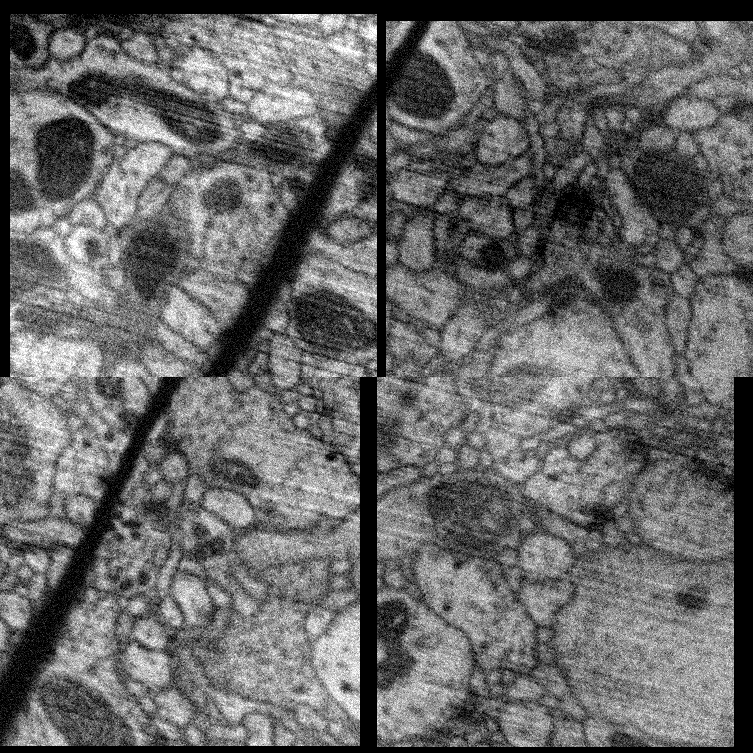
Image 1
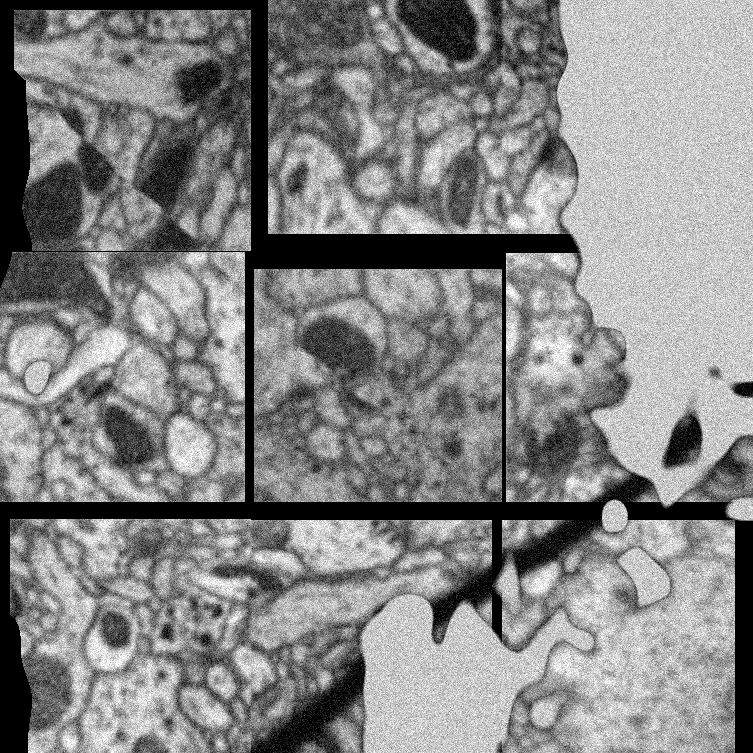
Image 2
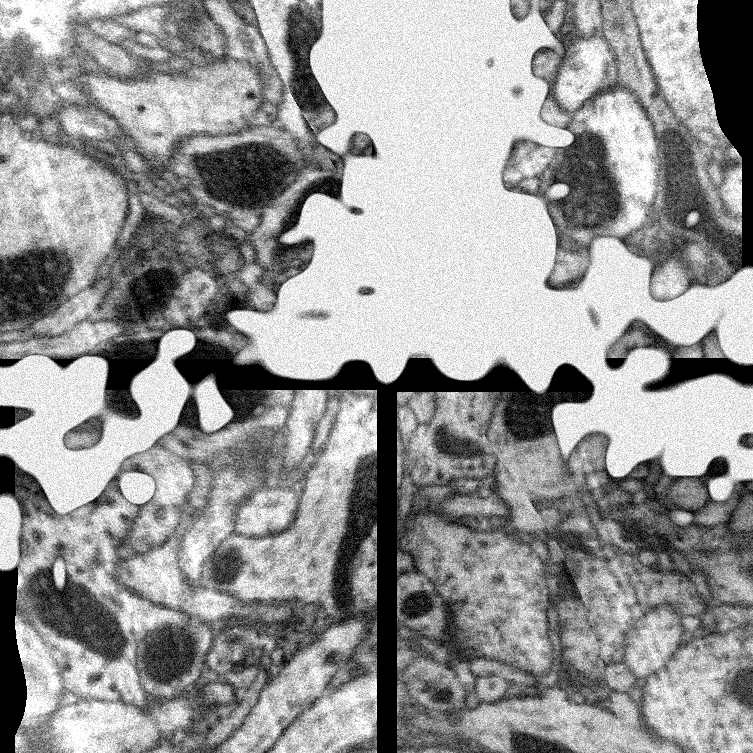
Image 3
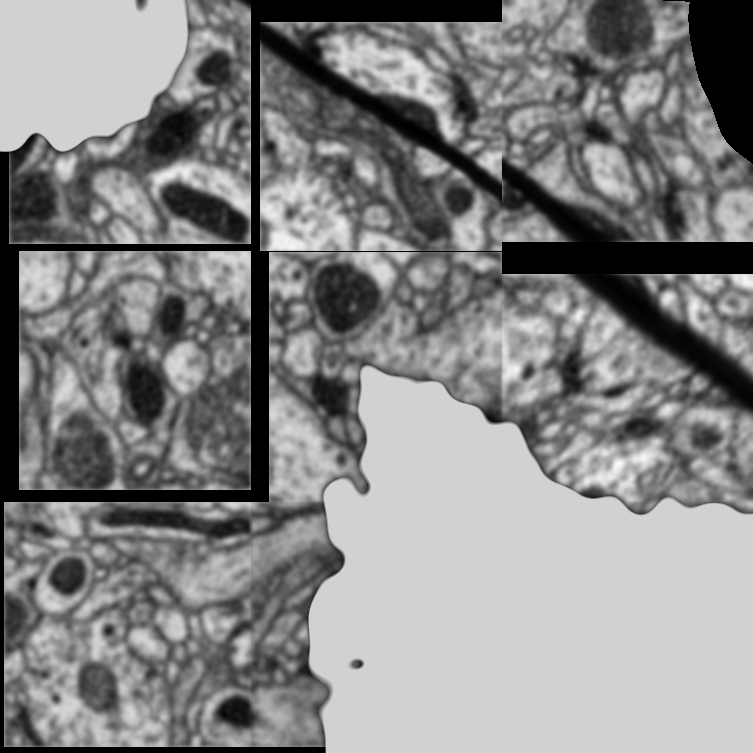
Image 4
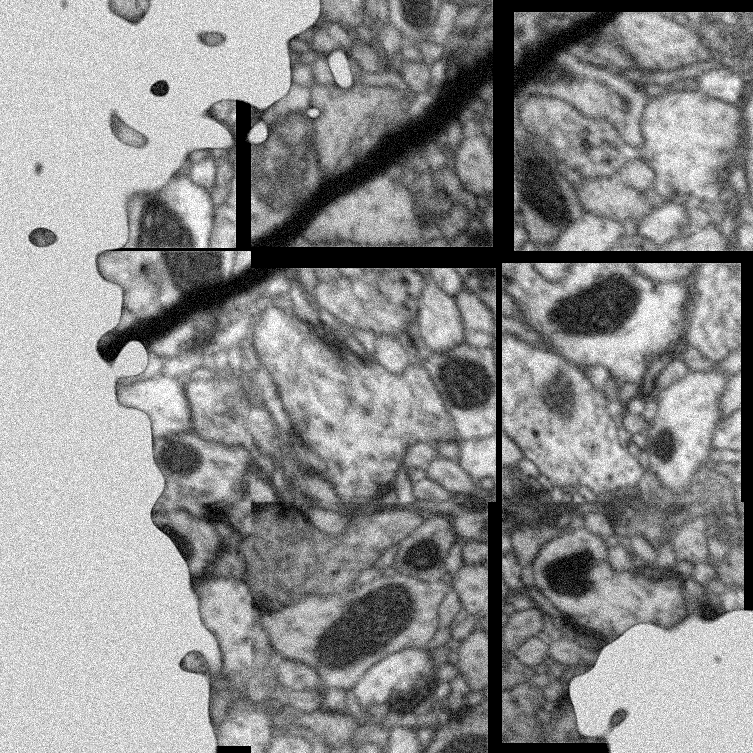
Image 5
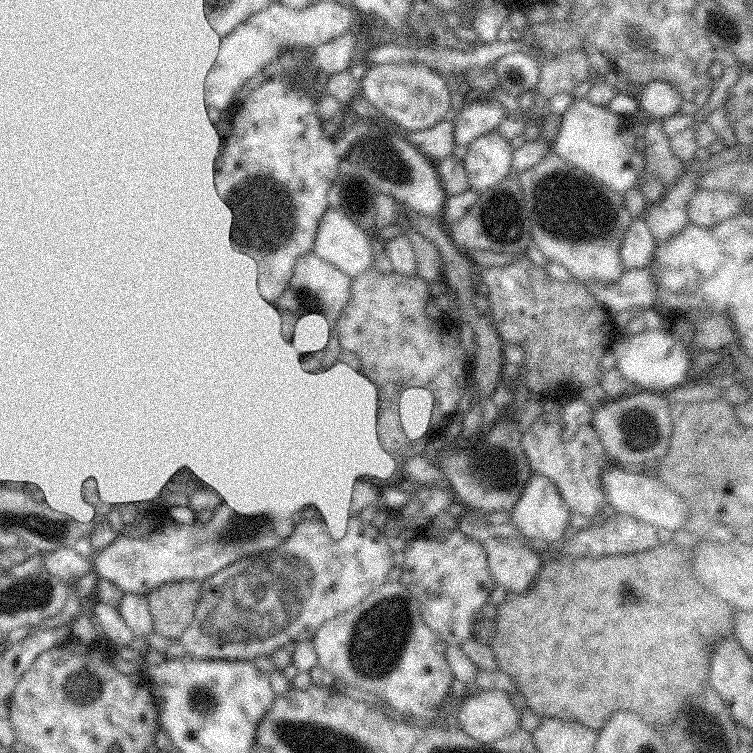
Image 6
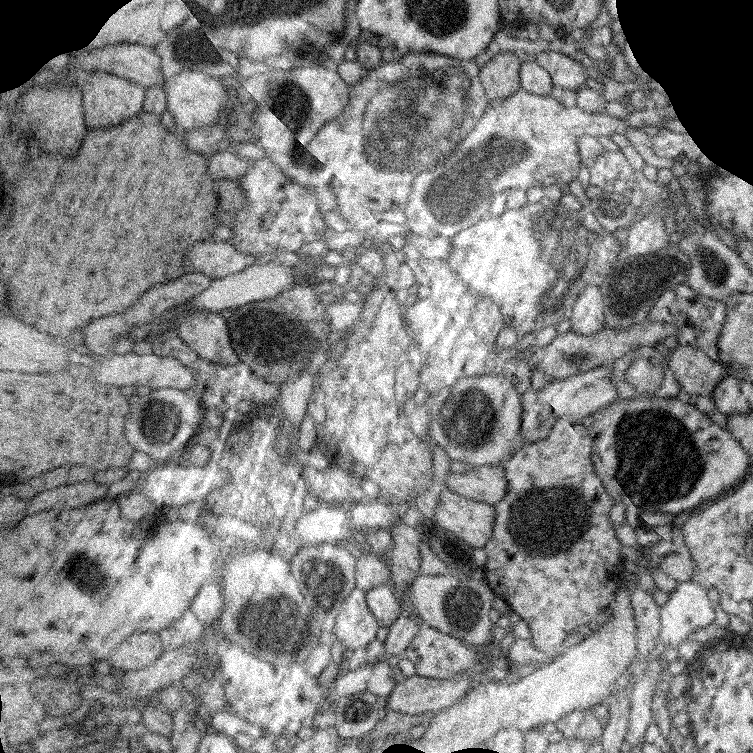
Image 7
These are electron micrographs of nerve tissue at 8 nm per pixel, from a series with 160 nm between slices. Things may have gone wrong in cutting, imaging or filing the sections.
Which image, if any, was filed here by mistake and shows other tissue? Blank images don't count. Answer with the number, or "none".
3

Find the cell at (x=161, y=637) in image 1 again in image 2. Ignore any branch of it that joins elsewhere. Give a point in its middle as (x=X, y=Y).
(x=219, y=677)

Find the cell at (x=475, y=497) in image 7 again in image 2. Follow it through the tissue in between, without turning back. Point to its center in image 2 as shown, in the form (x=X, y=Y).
(x=337, y=346)

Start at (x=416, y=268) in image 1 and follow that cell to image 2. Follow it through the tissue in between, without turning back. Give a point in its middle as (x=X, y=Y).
(x=435, y=158)

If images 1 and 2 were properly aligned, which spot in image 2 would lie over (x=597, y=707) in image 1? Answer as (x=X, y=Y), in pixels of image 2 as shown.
(x=591, y=739)

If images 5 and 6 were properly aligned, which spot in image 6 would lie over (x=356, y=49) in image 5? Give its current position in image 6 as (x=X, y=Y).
(x=125, y=620)

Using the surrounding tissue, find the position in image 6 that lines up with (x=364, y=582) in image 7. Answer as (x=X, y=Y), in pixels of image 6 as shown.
(x=460, y=204)

